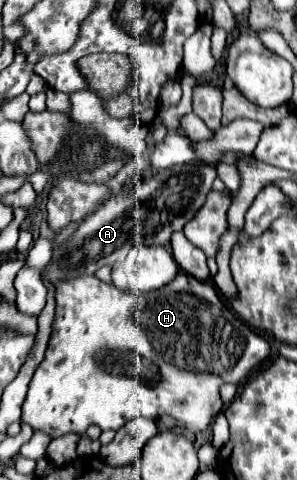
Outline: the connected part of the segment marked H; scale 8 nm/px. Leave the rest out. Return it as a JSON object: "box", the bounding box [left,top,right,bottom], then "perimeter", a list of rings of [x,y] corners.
{"box":[22,271,270,437],"perimeter":[[[180,271],[176,275],[174,281],[170,281],[168,285],[164,285],[164,289],[156,289],[152,293],[136,293],[136,289],[128,289],[122,291],[118,287],[114,287],[114,283],[104,283],[100,281],[96,275],[88,275],[88,277],[74,277],[68,281],[58,281],[56,283],[56,317],[54,317],[54,333],[50,337],[48,349],[46,349],[46,357],[44,361],[38,365],[30,385],[28,385],[28,395],[26,401],[22,405],[22,423],[30,425],[32,429],[44,431],[50,437],[60,437],[64,433],[84,433],[90,425],[98,425],[100,429],[120,429],[126,421],[142,415],[148,419],[158,419],[162,415],[172,415],[174,419],[178,419],[188,431],[192,433],[200,433],[206,431],[208,425],[212,423],[212,419],[222,411],[222,399],[218,393],[218,387],[222,383],[244,383],[250,375],[250,371],[260,365],[270,353],[270,343],[258,335],[256,331],[252,331],[220,297],[218,289],[214,285],[210,285],[208,281],[198,281],[194,277],[190,277],[188,273]]]}

